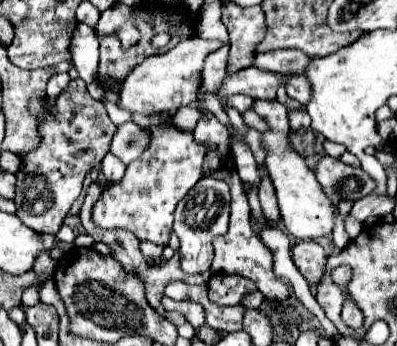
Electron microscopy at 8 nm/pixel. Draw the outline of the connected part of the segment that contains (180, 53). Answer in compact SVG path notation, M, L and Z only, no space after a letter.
M200 36L180 40L166 54L150 56L142 64L138 64L128 78L122 82L122 92L118 106L130 110L134 114L154 114L154 112L170 112L182 106L190 106L196 100L204 60L210 52L216 52L222 46L220 40L202 40Z

